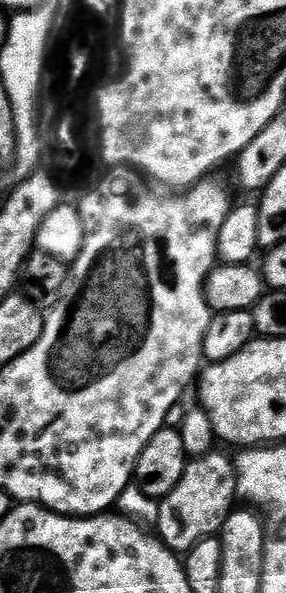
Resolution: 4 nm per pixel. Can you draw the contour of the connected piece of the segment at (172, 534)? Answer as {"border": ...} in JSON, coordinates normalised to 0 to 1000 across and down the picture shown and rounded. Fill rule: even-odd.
{"border":[[[731,761],[675,769],[636,794],[622,815],[556,847],[542,884],[556,911],[605,929],[661,929],[713,906],[738,906],[780,887],[829,843],[825,794],[808,769]],[[636,926],[636,927],[629,927]]]}

